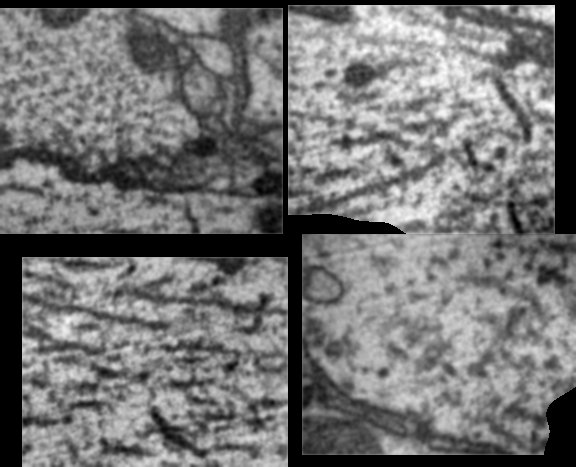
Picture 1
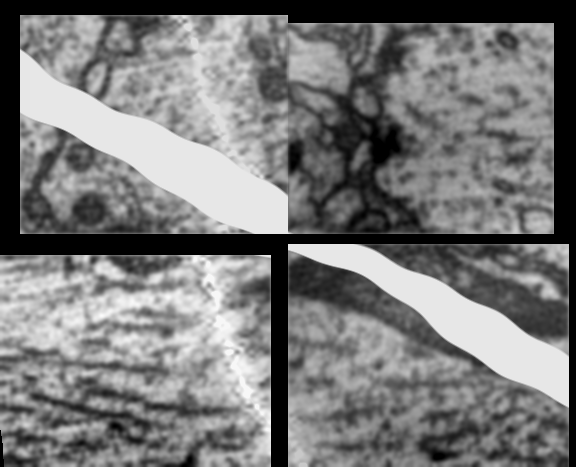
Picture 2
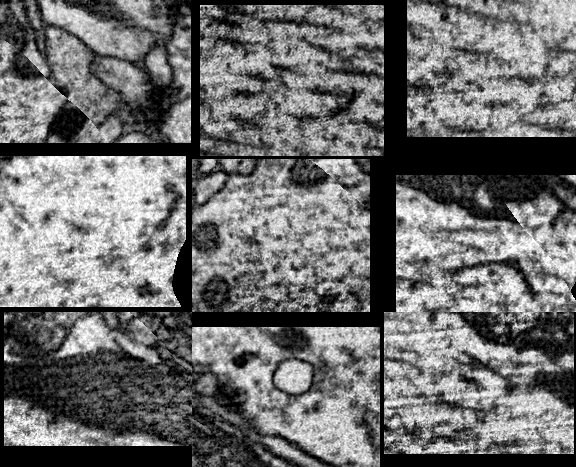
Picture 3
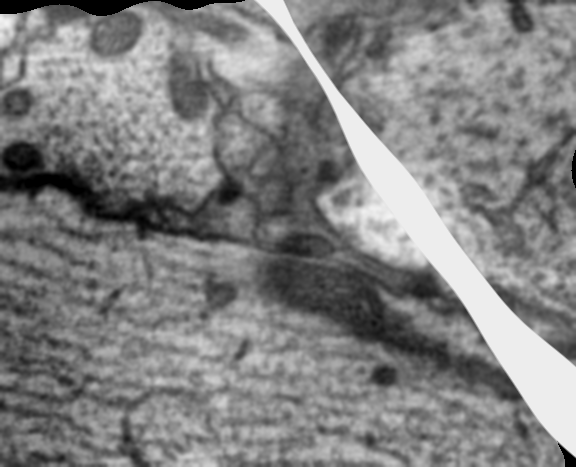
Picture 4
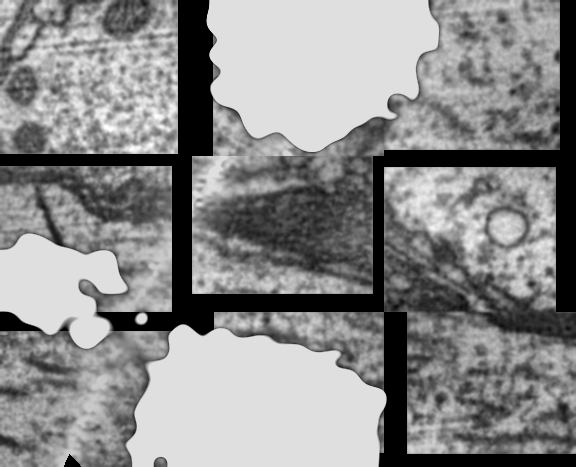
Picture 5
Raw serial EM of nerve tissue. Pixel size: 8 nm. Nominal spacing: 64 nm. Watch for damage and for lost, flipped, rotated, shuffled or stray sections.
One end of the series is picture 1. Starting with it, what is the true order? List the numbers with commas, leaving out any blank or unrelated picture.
1, 4, 2, 5, 3

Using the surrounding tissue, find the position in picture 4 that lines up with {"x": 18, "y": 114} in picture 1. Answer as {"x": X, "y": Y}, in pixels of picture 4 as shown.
{"x": 55, "y": 139}

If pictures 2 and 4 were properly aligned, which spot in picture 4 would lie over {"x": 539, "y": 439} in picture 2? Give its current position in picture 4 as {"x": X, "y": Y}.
{"x": 466, "y": 459}

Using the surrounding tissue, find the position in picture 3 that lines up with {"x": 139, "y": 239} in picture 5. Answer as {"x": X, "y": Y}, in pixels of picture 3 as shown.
{"x": 534, "y": 361}

